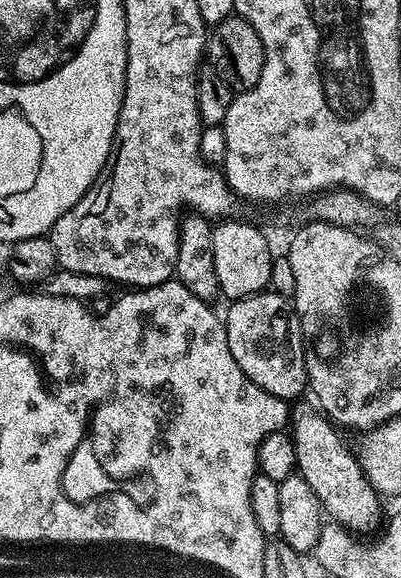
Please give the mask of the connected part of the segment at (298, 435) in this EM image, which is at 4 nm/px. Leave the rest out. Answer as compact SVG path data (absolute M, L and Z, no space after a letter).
M297 402L291 408L291 435L295 446L295 458L297 459L296 471L315 490L317 500L322 509L327 513L330 521L337 521L353 534L359 532L373 532L377 528L377 523L381 520L382 497L369 484L369 479L365 477L365 469L362 461L353 457L353 452L341 441L342 433L338 431L332 420L319 411L318 405L313 402L301 404Z

